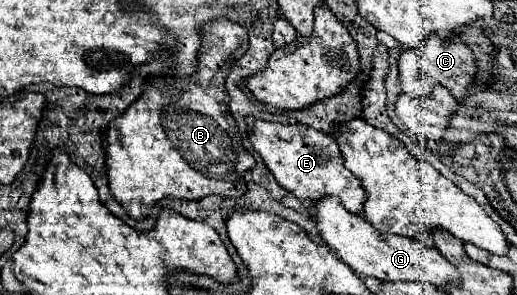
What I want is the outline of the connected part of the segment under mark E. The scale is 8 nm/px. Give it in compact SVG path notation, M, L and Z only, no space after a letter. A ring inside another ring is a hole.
M247 119L247 125L251 127L251 131L247 133L253 149L261 155L263 163L273 173L277 183L287 191L295 193L297 199L317 201L323 195L335 195L341 199L347 211L351 213L363 211L365 191L357 181L357 177L349 169L345 169L341 151L333 135L327 135L323 131L317 131L301 123L285 125L285 123L269 123L261 119Z

